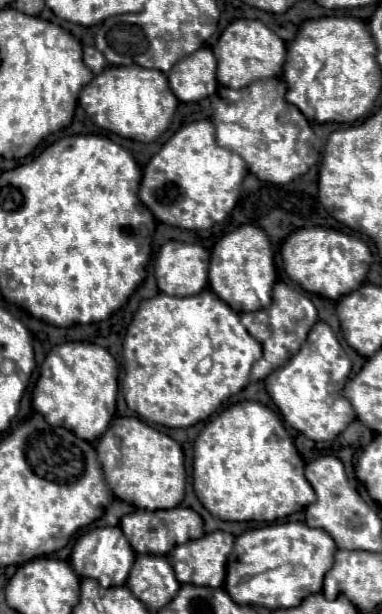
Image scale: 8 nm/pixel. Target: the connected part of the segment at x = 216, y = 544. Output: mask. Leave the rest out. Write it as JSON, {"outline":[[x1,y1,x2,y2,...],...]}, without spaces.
{"outline":[[213,531,201,539,177,545,169,555,179,583,193,583,201,587,221,587,225,581,225,563,233,549,233,535]]}

